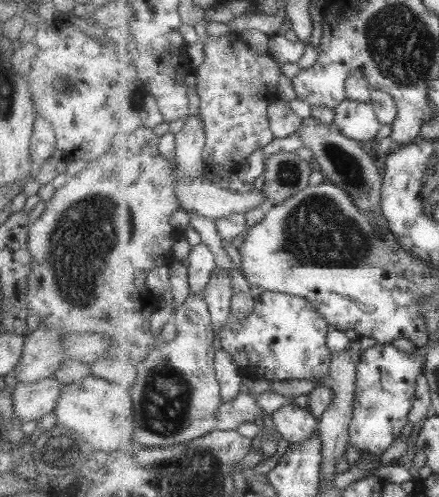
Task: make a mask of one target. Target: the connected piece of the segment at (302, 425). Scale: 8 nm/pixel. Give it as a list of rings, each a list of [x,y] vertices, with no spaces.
[[[295,403],[280,407],[270,418],[274,428],[290,443],[301,443],[308,440],[318,429],[319,419],[308,408]]]

